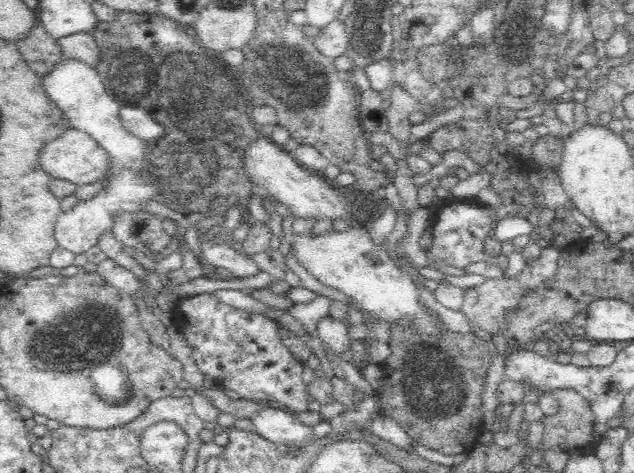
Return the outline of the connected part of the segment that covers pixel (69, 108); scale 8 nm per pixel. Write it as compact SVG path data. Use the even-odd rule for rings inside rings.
M62 56L45 75L41 76L45 93L65 113L71 127L88 133L108 153L112 176L104 181L103 190L87 200L79 200L72 208L64 209L54 225L57 245L71 253L85 253L96 245L97 237L113 227L113 211L145 210L149 200L155 198L157 188L148 175L141 176L137 167L143 167L143 140L129 135L119 122L120 104L103 86L103 80L94 66L81 59Z

